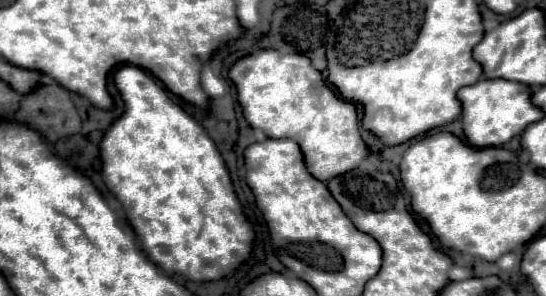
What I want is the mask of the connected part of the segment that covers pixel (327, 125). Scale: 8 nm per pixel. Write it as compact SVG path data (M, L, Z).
M262 49L240 59L236 65L232 65L228 75L238 87L238 101L244 109L248 123L254 129L262 129L272 139L282 139L282 137L294 139L304 153L308 171L316 179L326 183L328 179L334 179L336 175L344 175L344 171L352 171L352 167L358 167L368 157L368 145L358 133L356 105L352 101L336 97L308 57L298 55L298 53L280 53L274 49Z

